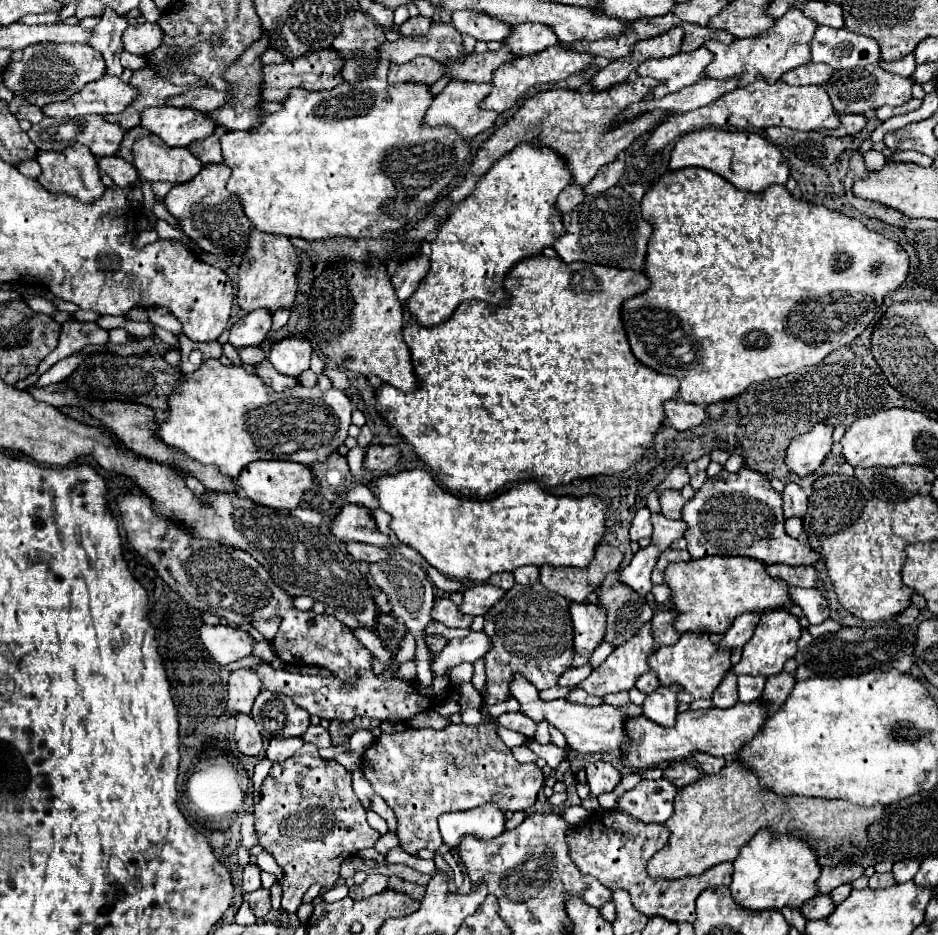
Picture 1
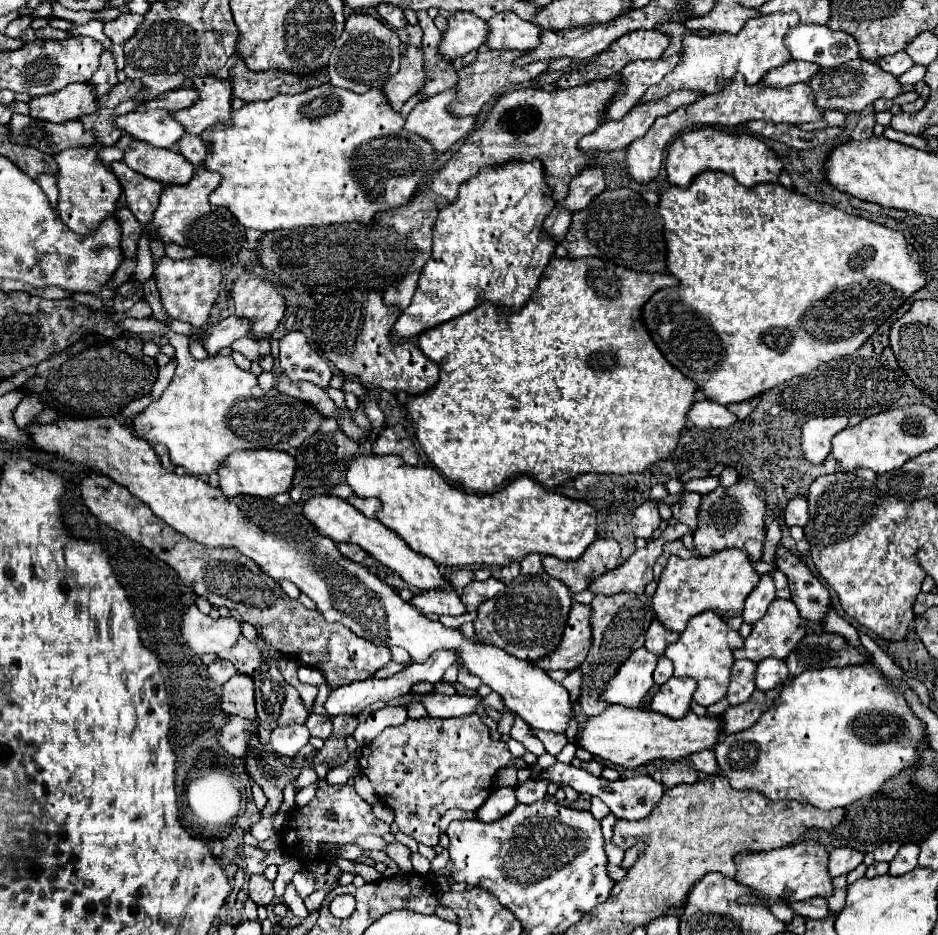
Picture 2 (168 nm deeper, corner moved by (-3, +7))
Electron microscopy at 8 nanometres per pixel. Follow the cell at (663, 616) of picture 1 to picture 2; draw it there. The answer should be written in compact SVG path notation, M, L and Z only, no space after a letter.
M653 621L645 633L645 647L655 655L663 655L667 645L675 643L677 639L679 635L675 631L669 631L663 625L659 625L659 621Z

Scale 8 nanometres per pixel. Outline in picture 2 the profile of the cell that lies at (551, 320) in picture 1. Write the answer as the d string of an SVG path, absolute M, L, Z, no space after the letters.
M553 257L553 259L549 261L549 265L545 267L545 271L543 271L541 287L537 289L537 293L539 293L539 297L541 297L541 303L525 303L523 309L519 309L519 311L497 313L497 305L491 305L490 301L484 301L488 303L481 303L481 305L477 305L473 311L469 311L469 313L465 313L465 315L461 315L461 317L457 317L457 319L453 319L453 321L449 321L449 323L443 323L443 325L439 325L439 327L435 327L435 329L425 331L425 333L419 337L419 347L421 347L421 351L423 351L431 361L435 361L435 363L439 365L441 377L439 377L439 381L437 381L437 385L435 385L433 389L429 389L427 393L417 395L417 397L409 397L409 401L407 401L407 411L411 413L413 423L417 425L417 439L419 439L419 443L421 443L423 451L427 453L427 457L435 463L435 467L441 471L443 476L450 481L453 486L469 493L493 493L493 491L499 489L507 479L511 479L511 477L515 477L515 475L529 475L529 477L535 477L537 483L541 483L541 485L547 487L547 489L553 489L553 487L557 487L557 485L561 485L561 483L565 483L565 481L569 481L569 479L575 479L577 475L583 475L583 473L591 473L591 471L595 471L595 473L605 473L605 475L609 475L609 473L619 473L619 475L625 475L625 473L643 473L649 465L653 465L653 463L657 463L657 461L665 461L665 459L675 451L675 447L677 447L677 443L679 443L679 437L681 437L681 431L685 429L687 413L689 413L691 405L695 403L697 383L693 383L693 381L691 381L689 377L685 377L679 369L675 369L669 361L665 361L663 353L659 351L659 347L657 347L655 341L651 339L651 335L649 335L649 331L647 331L647 327L645 327L645 323L643 323L643 319L641 319L641 311L643 311L643 305L647 303L647 299L651 299L653 293L657 293L657 291L663 289L663 287L673 287L673 285L679 285L679 281L677 281L673 275L665 275L665 273L635 273L635 271L631 271L631 269L615 267L613 263L607 263L607 261L595 259L595 257L587 257L587 259Z

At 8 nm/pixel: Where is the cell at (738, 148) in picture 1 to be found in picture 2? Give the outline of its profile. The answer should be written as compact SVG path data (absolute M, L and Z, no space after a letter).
M703 127L679 135L667 153L667 177L671 185L689 187L691 181L703 171L723 171L733 175L743 187L755 187L759 183L775 183L781 173L781 159L763 141L753 135L729 133L715 127Z

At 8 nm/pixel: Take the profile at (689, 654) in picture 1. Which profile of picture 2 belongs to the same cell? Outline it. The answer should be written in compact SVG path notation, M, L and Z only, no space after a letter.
M703 611L687 623L687 629L681 633L681 639L669 645L665 655L675 665L675 677L691 677L697 681L697 691L693 693L693 701L709 707L727 695L729 675L735 663L733 649L739 649L741 645L743 637L739 635L739 631L731 629L727 621L715 611Z

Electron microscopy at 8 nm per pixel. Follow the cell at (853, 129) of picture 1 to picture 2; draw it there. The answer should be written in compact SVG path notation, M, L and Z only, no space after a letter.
M827 110L824 111L822 120L826 127L841 127L845 121L845 115L841 111Z

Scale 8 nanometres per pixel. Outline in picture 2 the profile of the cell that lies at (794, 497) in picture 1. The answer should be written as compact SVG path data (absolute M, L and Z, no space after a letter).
M795 497L789 501L787 509L785 509L785 525L787 527L805 527L805 523L809 521L809 505L805 497Z

